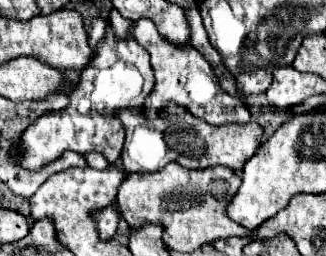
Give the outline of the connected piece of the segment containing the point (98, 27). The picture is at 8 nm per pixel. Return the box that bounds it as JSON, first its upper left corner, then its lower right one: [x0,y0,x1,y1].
[90,18,108,48]

